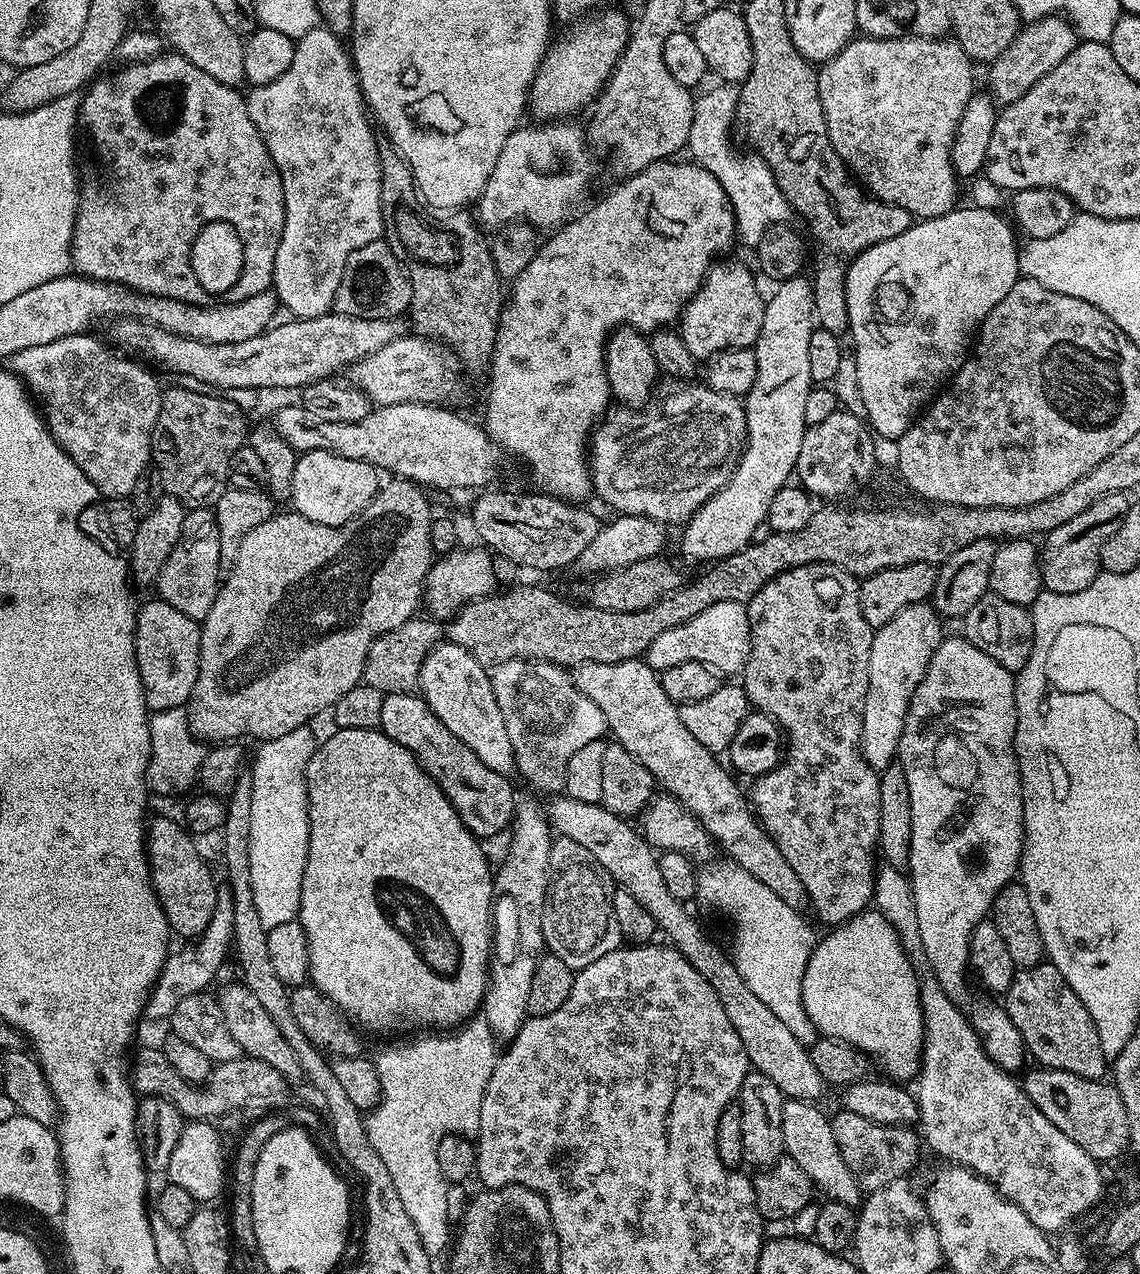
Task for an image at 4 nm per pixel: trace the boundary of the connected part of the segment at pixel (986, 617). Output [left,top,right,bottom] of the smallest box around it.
[962,591,1034,674]

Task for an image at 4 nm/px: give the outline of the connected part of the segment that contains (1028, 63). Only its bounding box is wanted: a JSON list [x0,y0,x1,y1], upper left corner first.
[987,15,1078,105]

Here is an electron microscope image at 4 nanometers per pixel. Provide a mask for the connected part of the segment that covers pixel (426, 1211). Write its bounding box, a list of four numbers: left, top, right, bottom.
[364,1018,498,1258]

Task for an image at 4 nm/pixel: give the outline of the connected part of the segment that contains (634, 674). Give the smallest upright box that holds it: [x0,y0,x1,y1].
[571,659,805,909]

